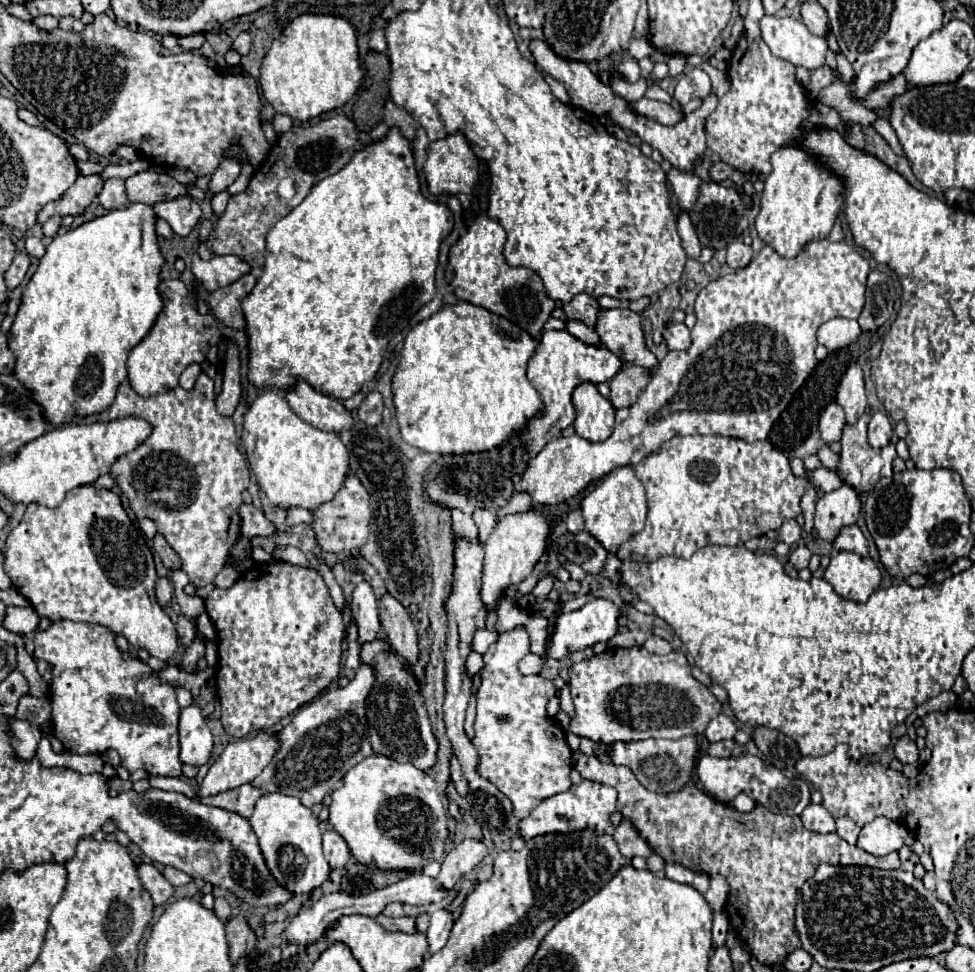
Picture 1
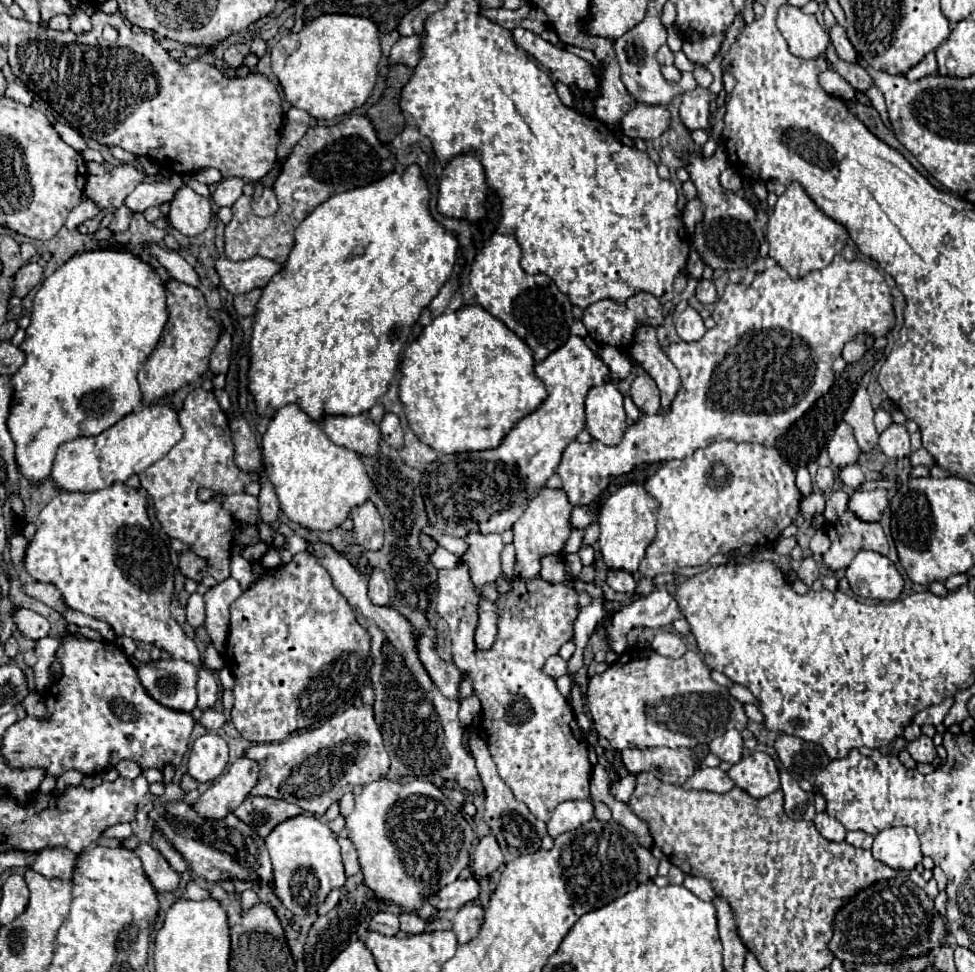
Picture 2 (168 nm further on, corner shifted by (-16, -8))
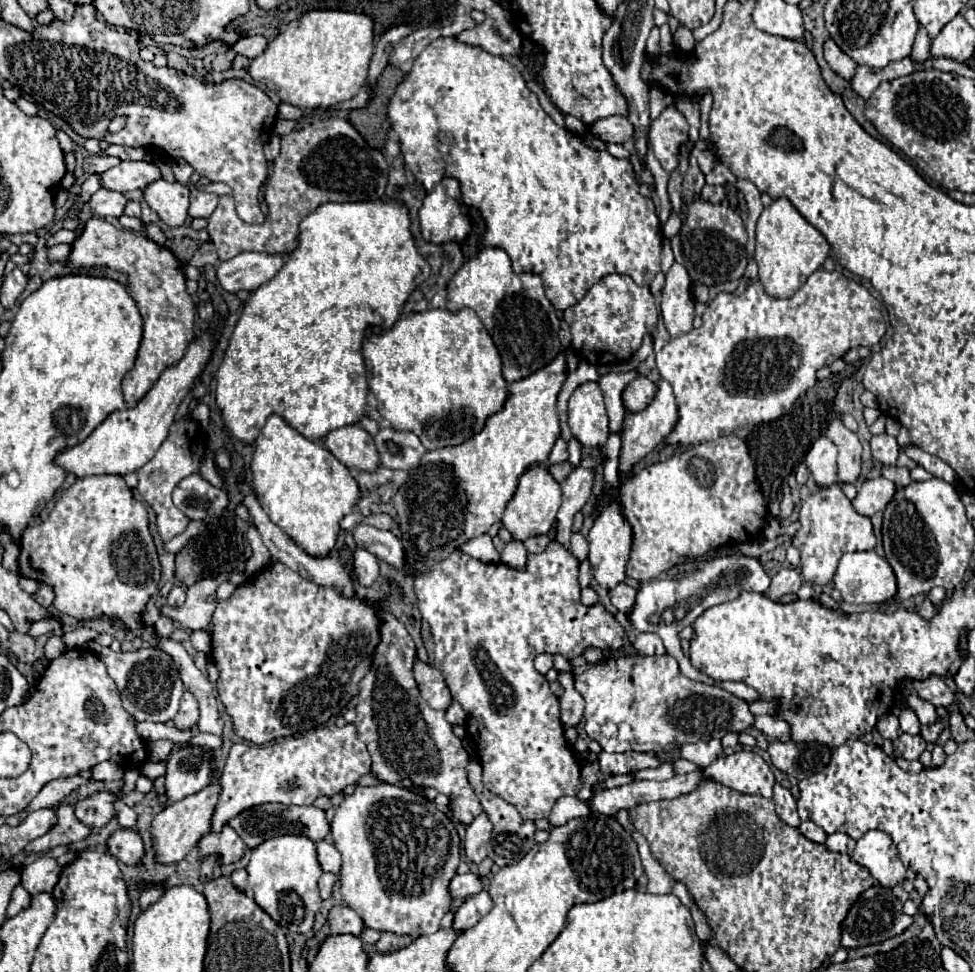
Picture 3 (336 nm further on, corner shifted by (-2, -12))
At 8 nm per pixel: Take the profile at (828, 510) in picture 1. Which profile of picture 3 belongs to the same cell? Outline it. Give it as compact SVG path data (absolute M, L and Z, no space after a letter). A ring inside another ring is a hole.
M880 477L880 479L868 479L868 481L862 483L862 487L858 489L858 495L852 499L852 507L860 515L872 517L874 513L884 511L884 507L892 499L894 491L896 491L896 485L890 483L884 477Z

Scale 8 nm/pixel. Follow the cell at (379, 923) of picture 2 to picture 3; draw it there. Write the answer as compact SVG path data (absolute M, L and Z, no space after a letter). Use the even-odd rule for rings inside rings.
M336 905L330 911L328 923L330 923L330 931L334 935L354 935L354 937L360 937L362 931L366 929L366 925L362 923L362 917L356 911L352 911L350 907L344 907L344 905Z

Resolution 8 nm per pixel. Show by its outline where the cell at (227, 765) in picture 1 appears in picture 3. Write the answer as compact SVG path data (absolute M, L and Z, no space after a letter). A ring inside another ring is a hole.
M210 783L208 787L204 787L200 793L188 795L186 799L168 805L162 813L158 813L154 817L152 823L152 837L154 837L154 849L156 849L156 857L160 863L176 863L180 859L184 859L198 843L198 839L210 831L210 819L214 817L214 807L218 803L218 795L220 795L222 787L220 783Z

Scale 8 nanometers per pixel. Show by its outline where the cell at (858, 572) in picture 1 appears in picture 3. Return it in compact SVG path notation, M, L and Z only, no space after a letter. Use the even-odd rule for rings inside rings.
M856 551L842 555L834 575L834 585L842 593L842 599L848 603L884 603L896 595L894 571L884 557L876 555L876 551Z

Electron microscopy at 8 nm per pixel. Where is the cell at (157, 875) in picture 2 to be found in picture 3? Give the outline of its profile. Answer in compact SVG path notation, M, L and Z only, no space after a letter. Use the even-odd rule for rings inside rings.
M118 829L108 839L108 851L126 865L140 865L144 857L144 843L134 829Z

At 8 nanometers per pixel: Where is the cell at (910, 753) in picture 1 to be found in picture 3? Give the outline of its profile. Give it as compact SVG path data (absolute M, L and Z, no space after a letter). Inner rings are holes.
M902 733L896 741L894 741L894 755L902 757L906 761L916 761L922 751L926 749L926 741L922 739L922 735L908 735Z

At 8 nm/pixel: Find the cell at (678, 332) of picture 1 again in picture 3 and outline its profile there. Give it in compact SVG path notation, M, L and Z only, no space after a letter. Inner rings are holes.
M674 263L666 273L666 287L662 291L662 317L672 339L692 331L694 301L690 297L690 275L686 267Z

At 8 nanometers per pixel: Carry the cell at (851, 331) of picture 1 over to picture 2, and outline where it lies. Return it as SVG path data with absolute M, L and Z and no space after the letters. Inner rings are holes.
M860 335L860 337L856 337L854 341L846 343L846 347L844 347L844 351L842 351L844 361L846 361L846 363L856 363L856 361L866 353L866 349L868 349L870 345L872 345L872 339L866 337L866 335Z

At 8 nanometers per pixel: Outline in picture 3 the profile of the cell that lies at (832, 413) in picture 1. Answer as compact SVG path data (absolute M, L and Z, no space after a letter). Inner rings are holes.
M824 435L820 439L816 439L816 443L812 445L812 449L808 451L806 465L812 471L812 477L816 479L816 483L820 487L830 487L830 485L838 483L836 457L838 457L838 449Z

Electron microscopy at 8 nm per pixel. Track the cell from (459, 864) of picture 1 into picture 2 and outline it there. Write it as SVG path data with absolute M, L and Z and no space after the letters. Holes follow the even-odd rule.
M490 833L486 837L480 839L476 851L474 851L474 861L472 861L472 869L478 873L478 875L484 875L488 877L490 873L494 873L500 863L504 861L504 855L502 855L502 849L496 841L496 837Z

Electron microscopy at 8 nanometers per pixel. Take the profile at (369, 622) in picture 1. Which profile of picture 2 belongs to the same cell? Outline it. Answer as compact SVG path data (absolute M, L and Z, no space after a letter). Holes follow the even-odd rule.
M372 569L370 577L368 577L368 593L370 593L372 603L388 605L390 591L388 591L388 581L386 581L382 569Z

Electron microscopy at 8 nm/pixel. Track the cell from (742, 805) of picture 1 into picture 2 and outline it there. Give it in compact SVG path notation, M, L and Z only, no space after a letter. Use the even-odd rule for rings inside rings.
M752 751L748 757L742 757L738 763L734 763L728 771L732 781L740 781L740 787L744 791L748 791L752 797L766 797L772 791L778 789L778 781L780 781L780 773L778 767L774 763L774 759L762 751Z

